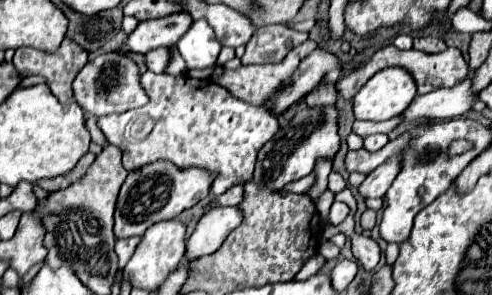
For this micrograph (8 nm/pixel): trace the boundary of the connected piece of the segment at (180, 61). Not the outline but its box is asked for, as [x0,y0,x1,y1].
[166,46,187,75]

